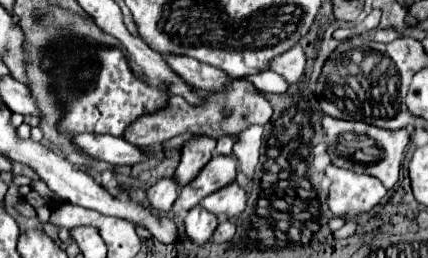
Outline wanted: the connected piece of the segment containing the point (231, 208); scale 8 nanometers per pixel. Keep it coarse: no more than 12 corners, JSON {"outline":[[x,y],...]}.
{"outline":[[237,182],[209,194],[201,206],[219,220],[245,210],[247,192]]}

